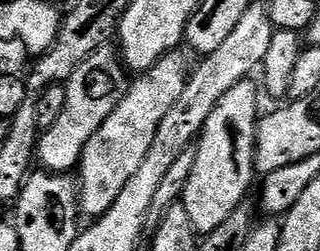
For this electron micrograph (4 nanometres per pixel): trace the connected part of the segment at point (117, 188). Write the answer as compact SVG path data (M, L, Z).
M180 50L170 51L150 71L140 72L130 82L123 101L115 105L111 117L107 117L95 137L87 141L79 164L79 207L89 217L105 215L107 209L115 205L115 197L123 193L123 185L127 185L139 165L143 165L143 157L147 157L151 141L155 141L155 133L159 133L159 125L163 125L163 117L167 117L175 101L179 101L183 89L187 89L191 63L181 54Z

